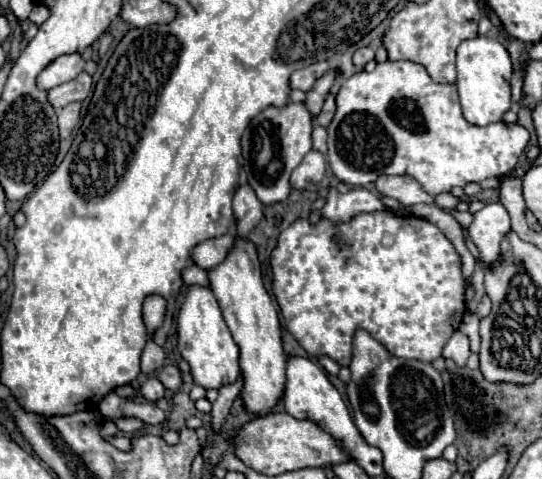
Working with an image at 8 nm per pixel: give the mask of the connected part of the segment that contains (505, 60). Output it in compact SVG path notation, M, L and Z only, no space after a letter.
M477 36L465 40L457 48L457 86L463 116L469 124L487 126L499 122L503 114L511 108L511 80L513 66L507 48L491 36Z

